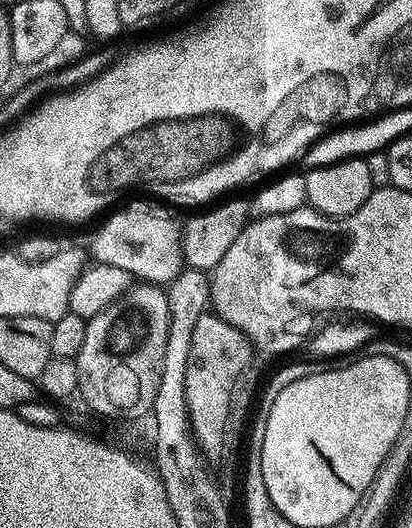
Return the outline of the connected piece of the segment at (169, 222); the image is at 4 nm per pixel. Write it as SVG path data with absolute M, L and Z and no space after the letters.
M147 200L135 201L139 202L129 203L124 210L119 210L120 208L112 209L102 219L104 222L100 224L99 231L91 238L91 254L95 257L92 259L100 266L122 268L124 272L131 274L132 279L142 280L147 284L169 284L185 268L183 260L183 236L180 223L175 223L175 218L167 211L170 209L166 205L152 204Z

